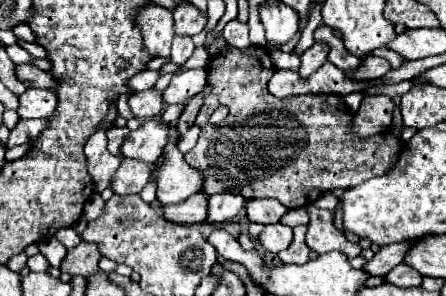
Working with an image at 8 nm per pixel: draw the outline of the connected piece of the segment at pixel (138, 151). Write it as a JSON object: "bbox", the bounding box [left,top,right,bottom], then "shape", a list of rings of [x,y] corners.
{"bbox":[122,119,170,163],"shape":[[[146,119],[136,131],[130,131],[130,135],[124,139],[122,153],[124,157],[130,159],[154,163],[166,147],[168,133],[170,133],[168,123],[160,119]]]}

